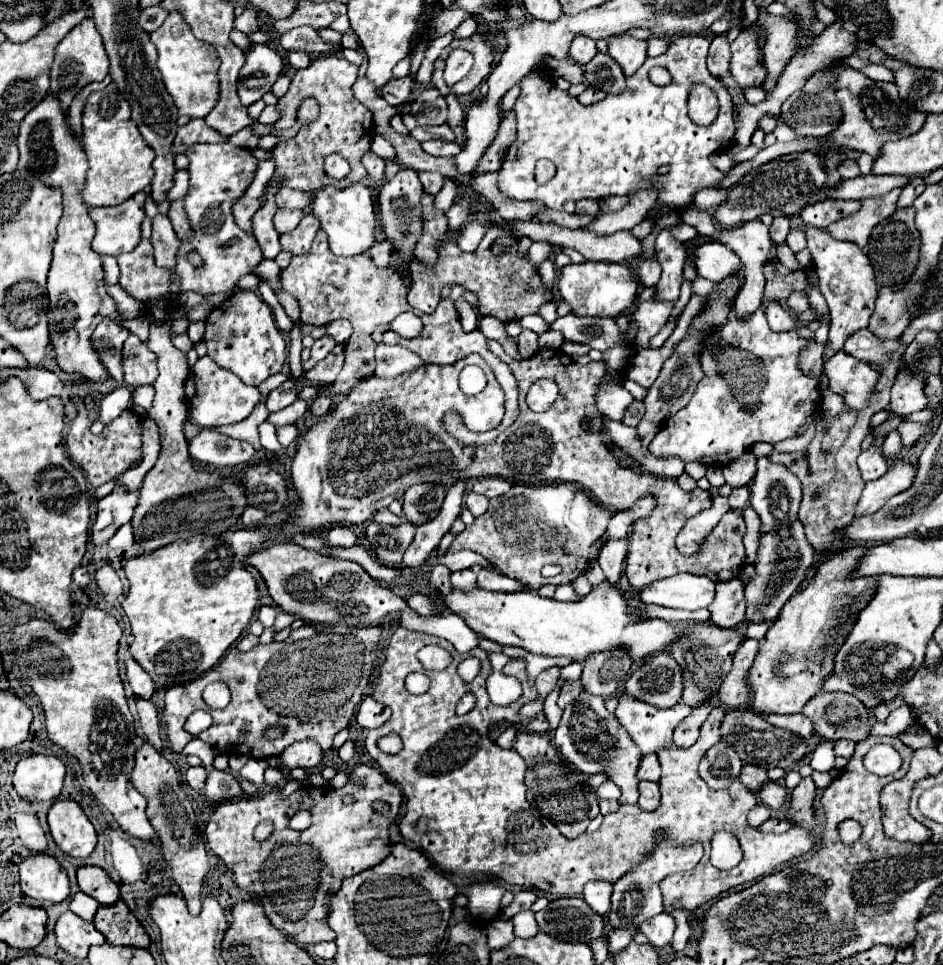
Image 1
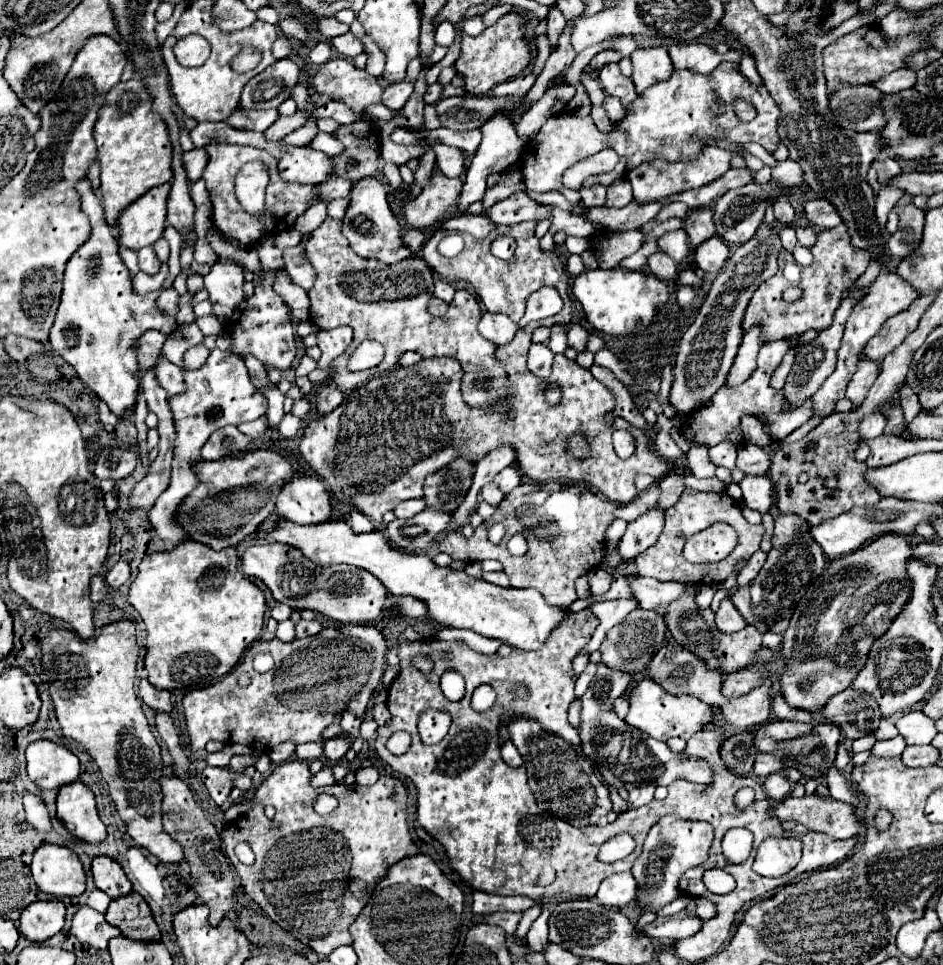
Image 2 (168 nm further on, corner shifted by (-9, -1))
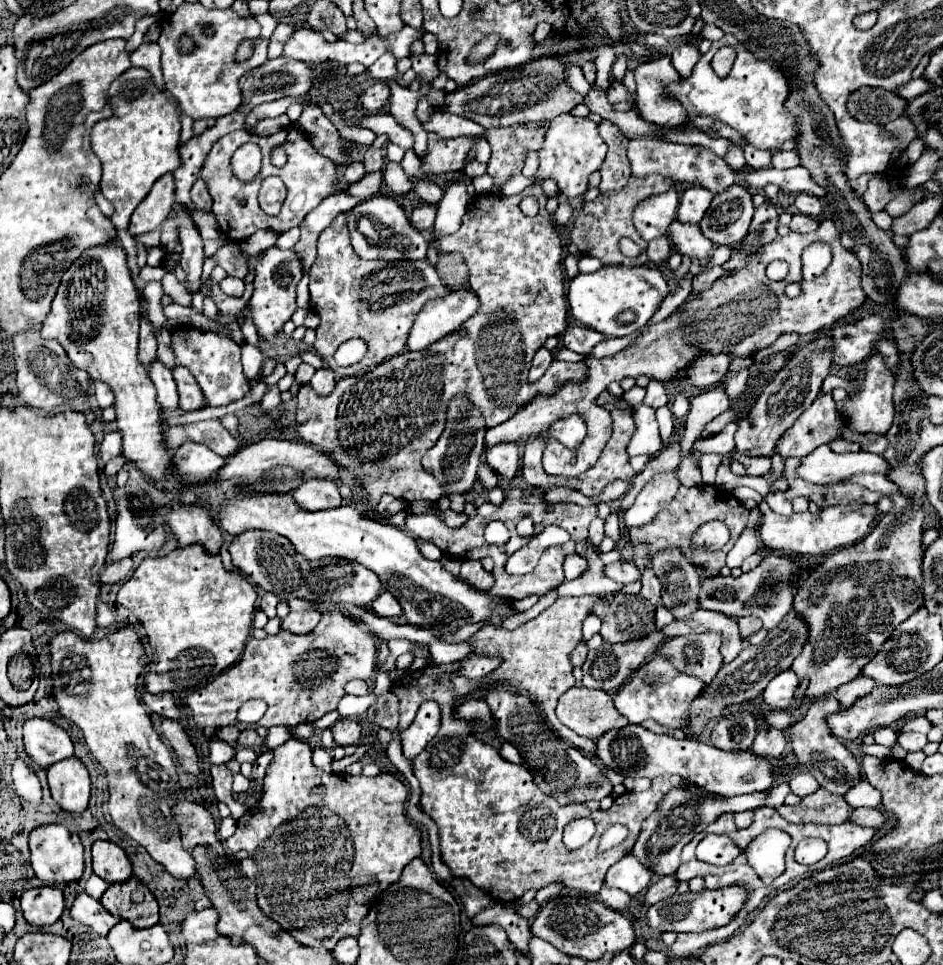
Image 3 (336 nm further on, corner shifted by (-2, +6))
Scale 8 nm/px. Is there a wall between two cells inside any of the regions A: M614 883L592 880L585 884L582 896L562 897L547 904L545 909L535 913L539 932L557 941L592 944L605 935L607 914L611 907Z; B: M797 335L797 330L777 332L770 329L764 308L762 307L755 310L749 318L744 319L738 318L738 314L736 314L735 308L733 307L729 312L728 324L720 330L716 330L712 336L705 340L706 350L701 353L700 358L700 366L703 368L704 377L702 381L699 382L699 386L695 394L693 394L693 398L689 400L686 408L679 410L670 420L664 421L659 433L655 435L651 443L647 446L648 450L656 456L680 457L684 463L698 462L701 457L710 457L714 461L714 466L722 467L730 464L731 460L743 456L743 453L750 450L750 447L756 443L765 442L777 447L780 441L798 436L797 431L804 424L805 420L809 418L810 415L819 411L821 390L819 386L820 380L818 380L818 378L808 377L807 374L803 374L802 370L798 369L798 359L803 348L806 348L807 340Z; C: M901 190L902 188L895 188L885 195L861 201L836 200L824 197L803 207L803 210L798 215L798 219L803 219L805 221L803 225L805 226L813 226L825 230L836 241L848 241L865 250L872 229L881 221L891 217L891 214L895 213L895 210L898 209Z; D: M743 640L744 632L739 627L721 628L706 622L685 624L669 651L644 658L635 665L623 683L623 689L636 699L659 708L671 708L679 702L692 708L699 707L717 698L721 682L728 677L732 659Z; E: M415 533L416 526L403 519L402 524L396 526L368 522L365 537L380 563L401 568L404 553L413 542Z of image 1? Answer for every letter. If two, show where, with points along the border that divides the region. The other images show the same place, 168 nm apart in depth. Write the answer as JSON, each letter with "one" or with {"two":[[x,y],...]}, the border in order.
{"A":{"two":[[581,896],[592,908],[606,917]]},"B":"one","C":{"two":[[860,201],[856,210],[847,216],[842,216],[835,220],[823,229]]},"D":{"two":[[669,651],[682,672],[682,701]]},"E":"one"}

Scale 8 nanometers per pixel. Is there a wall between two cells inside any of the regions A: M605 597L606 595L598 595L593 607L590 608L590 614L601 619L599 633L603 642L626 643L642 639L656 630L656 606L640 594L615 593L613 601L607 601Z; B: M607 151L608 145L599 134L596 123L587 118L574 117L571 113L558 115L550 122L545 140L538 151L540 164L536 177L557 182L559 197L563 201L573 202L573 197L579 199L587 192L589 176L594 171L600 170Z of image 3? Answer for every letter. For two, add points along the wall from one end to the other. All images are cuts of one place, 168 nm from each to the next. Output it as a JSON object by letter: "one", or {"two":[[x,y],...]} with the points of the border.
{"A":"one","B":"one"}

